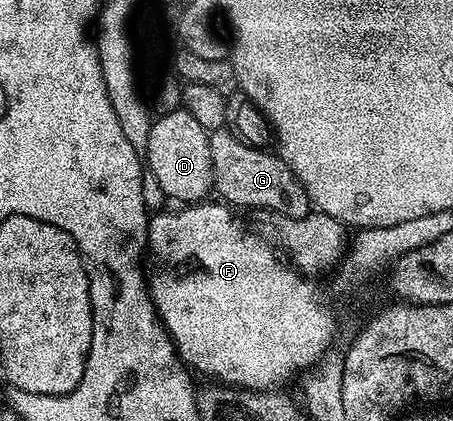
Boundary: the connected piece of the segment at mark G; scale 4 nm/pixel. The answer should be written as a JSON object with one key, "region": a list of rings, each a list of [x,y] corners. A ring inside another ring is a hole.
{"region":[[[228,129],[211,132],[208,140],[210,161],[214,165],[214,191],[223,202],[236,209],[253,207],[256,211],[273,211],[276,217],[285,219],[301,219],[313,210],[313,200],[288,162],[275,150],[246,145]]]}

